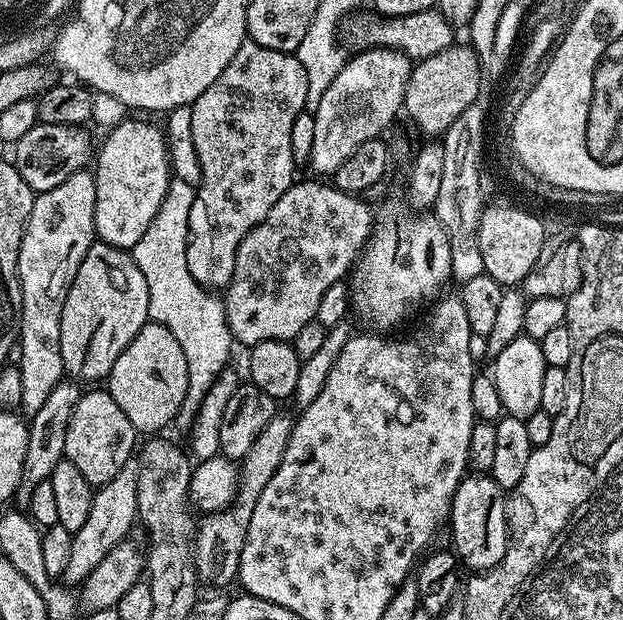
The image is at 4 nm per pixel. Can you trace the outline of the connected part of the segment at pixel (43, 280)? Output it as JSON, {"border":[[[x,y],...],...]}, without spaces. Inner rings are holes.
{"border":[[[86,167],[69,175],[58,187],[35,196],[32,215],[26,224],[18,252],[18,278],[22,292],[18,343],[24,349],[24,355],[17,368],[23,414],[32,415],[40,411],[52,387],[64,379],[60,359],[60,315],[64,311],[64,299],[68,299],[72,279],[76,279],[76,271],[80,271],[84,255],[96,241],[95,207],[96,183],[93,172]]]}

